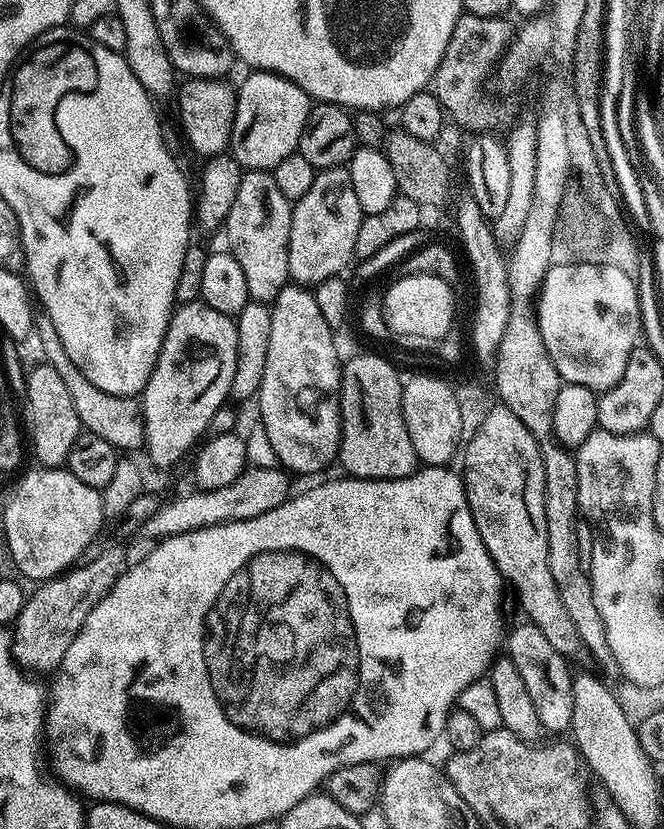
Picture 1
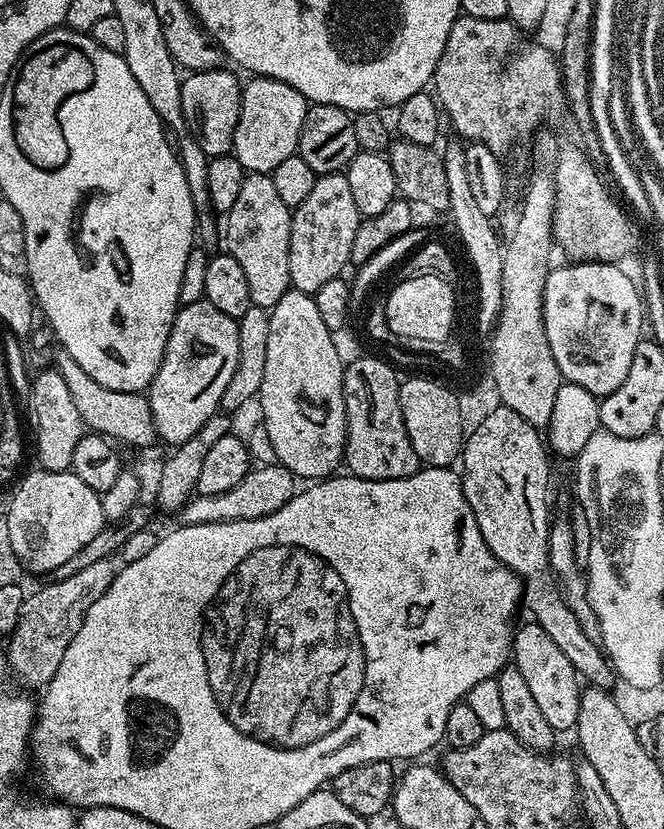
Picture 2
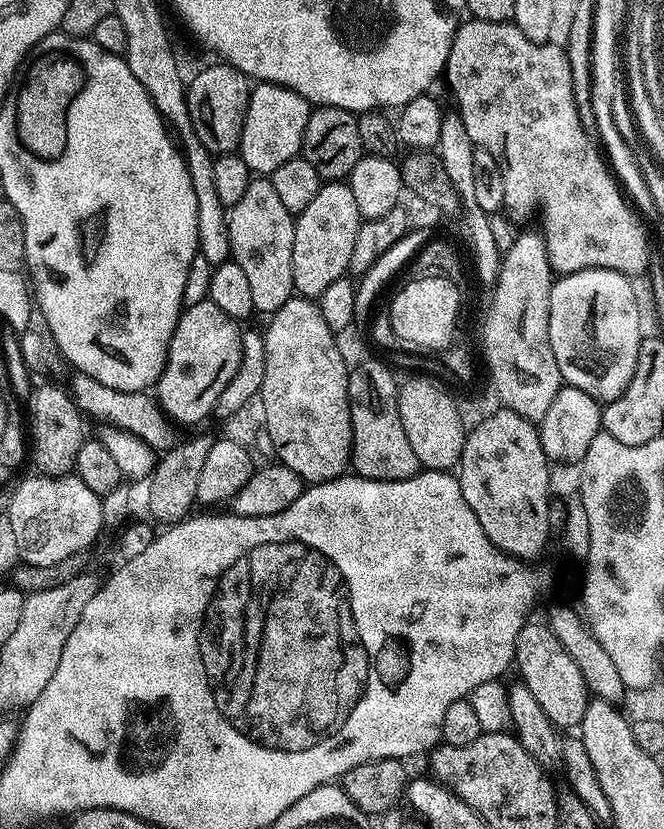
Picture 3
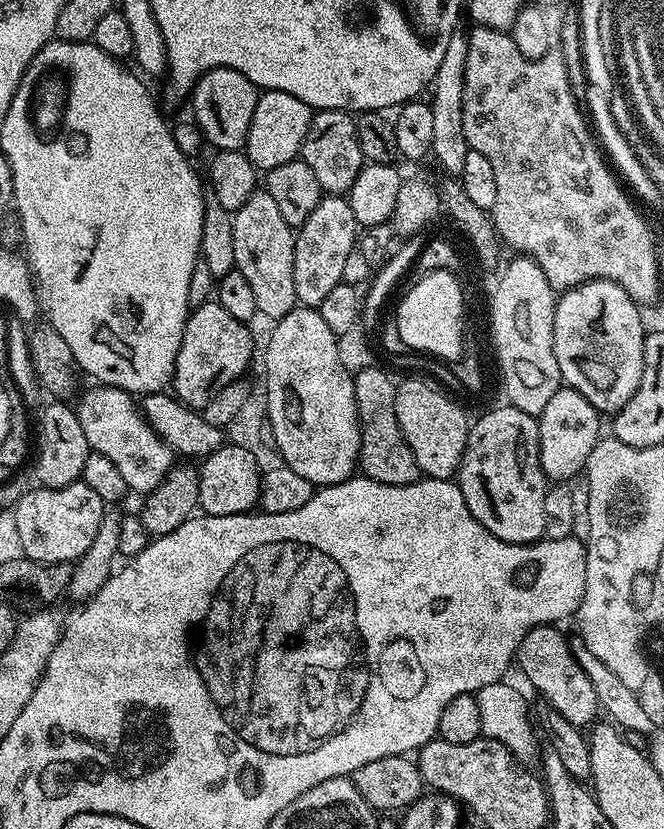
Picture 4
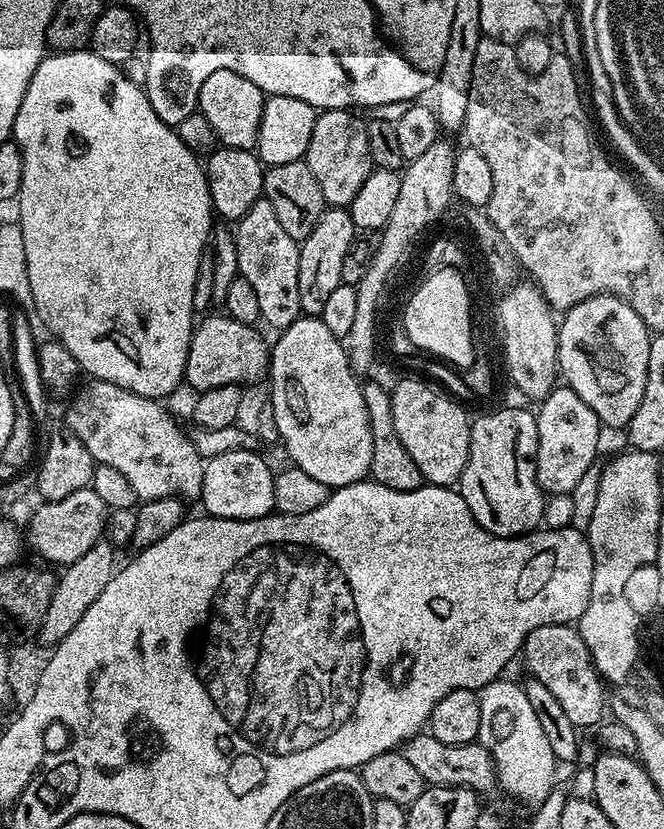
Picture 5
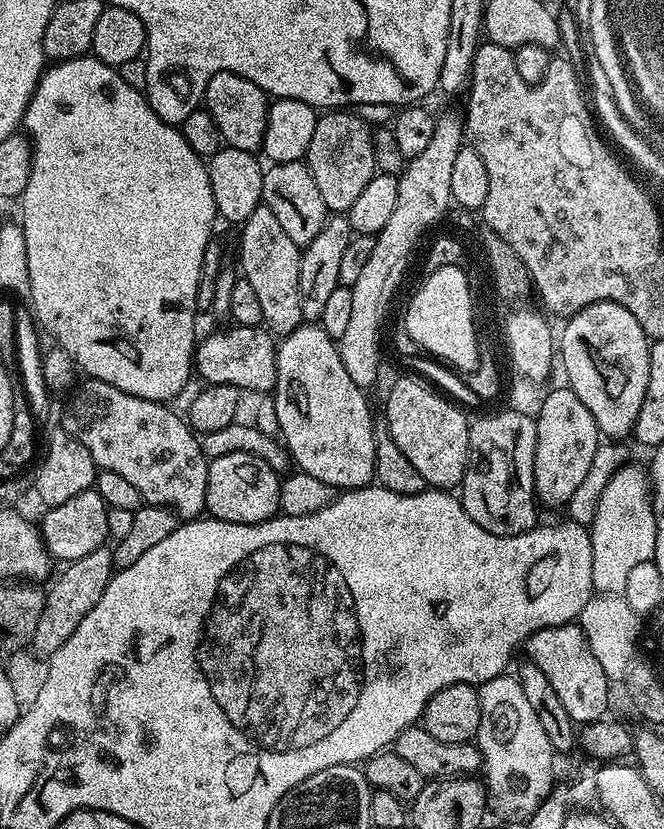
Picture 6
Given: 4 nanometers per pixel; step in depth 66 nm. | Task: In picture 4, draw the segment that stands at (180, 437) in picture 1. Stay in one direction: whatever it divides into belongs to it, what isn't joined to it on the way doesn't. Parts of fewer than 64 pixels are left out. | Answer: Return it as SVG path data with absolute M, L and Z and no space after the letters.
M209 302L189 311L186 330L182 334L182 346L178 350L176 369L170 385L171 391L180 403L188 405L193 410L203 409L204 404L210 402L212 395L222 390L222 386L226 386L231 380L239 380L245 375L244 371L252 360L252 332L248 328L251 327L245 321L233 318L227 310L222 310L218 302Z

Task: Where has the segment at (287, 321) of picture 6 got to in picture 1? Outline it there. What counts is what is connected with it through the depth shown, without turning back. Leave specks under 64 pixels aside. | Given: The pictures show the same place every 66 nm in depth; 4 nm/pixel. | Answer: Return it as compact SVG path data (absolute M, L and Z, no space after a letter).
M248 170L241 175L238 195L234 197L234 206L230 206L222 232L228 235L227 251L232 253L238 266L242 266L246 290L253 300L271 302L290 283L288 247L292 206L293 201L278 190L278 182L274 182L271 171Z

